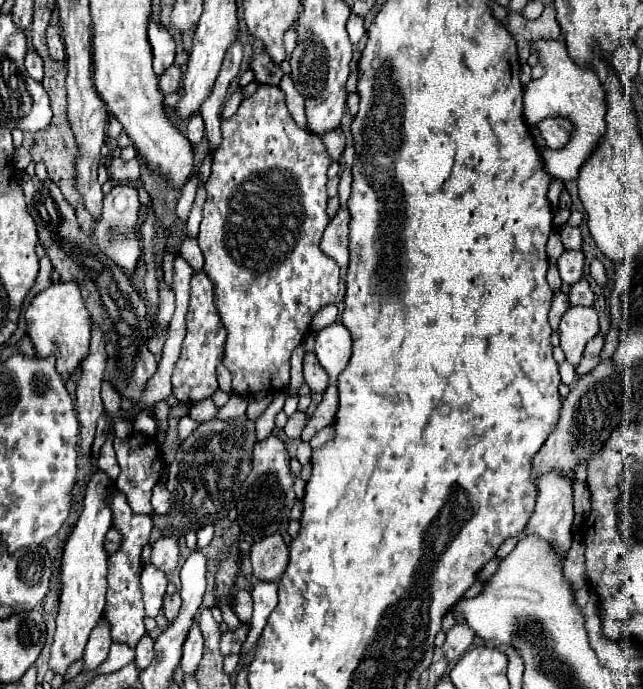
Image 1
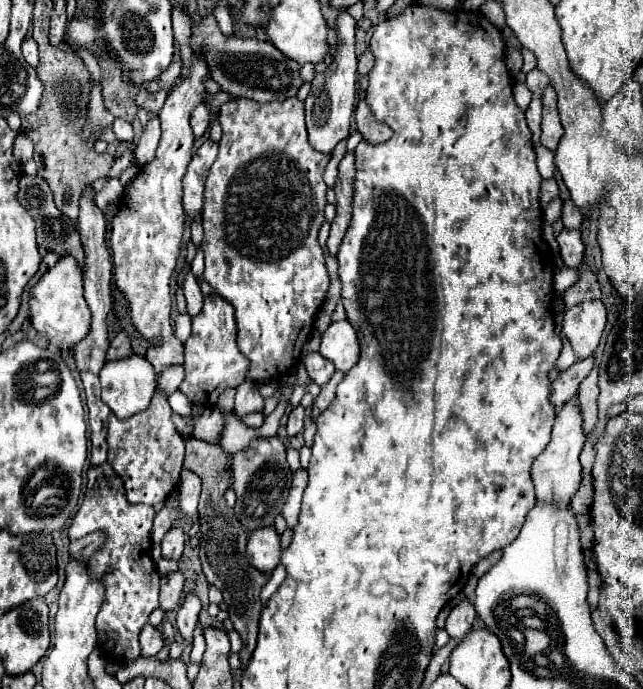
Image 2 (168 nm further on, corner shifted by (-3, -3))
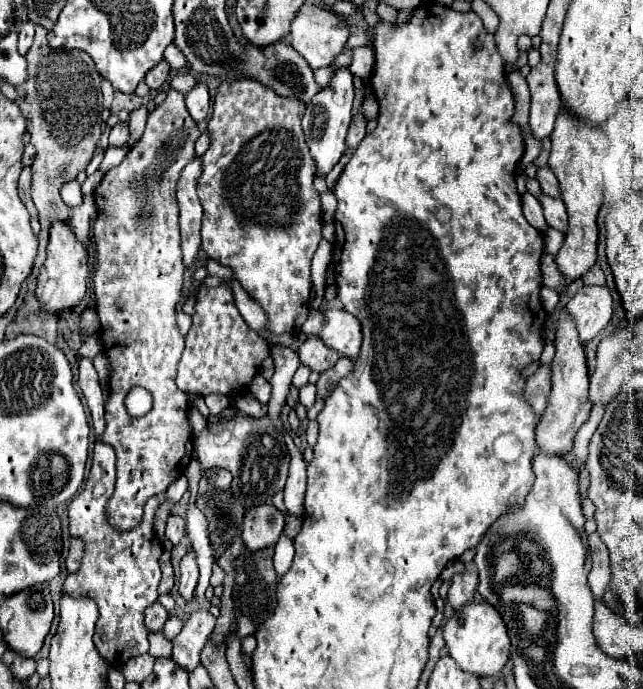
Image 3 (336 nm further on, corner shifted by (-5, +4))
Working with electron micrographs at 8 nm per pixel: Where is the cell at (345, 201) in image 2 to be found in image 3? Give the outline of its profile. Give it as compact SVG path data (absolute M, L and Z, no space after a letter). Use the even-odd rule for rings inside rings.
M360 109L360 113L356 113L356 115L352 117L352 123L350 123L350 131L348 131L348 139L346 139L346 145L348 145L350 149L358 147L358 143L364 139L364 135L366 135L366 123L368 123L368 121L366 121L362 109Z

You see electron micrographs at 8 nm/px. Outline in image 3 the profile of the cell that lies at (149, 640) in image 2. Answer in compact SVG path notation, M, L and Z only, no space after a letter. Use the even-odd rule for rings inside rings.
M158 601L154 605L150 605L144 613L144 623L146 623L148 631L162 631L166 619L168 619L168 613Z

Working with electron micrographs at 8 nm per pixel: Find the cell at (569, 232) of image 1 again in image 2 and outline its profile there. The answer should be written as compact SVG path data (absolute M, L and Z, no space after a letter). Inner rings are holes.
M564 202L564 208L562 208L562 224L564 228L570 228L570 230L580 230L580 224L582 224L582 212L570 202Z

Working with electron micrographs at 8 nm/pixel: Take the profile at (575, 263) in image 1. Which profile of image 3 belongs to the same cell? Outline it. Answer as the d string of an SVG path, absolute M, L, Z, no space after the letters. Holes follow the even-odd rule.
M542 193L538 197L542 209L544 209L544 217L546 217L546 223L558 231L566 231L568 227L568 215L566 215L566 209L564 209L564 203L560 199L554 199L554 197L548 197L546 193Z

